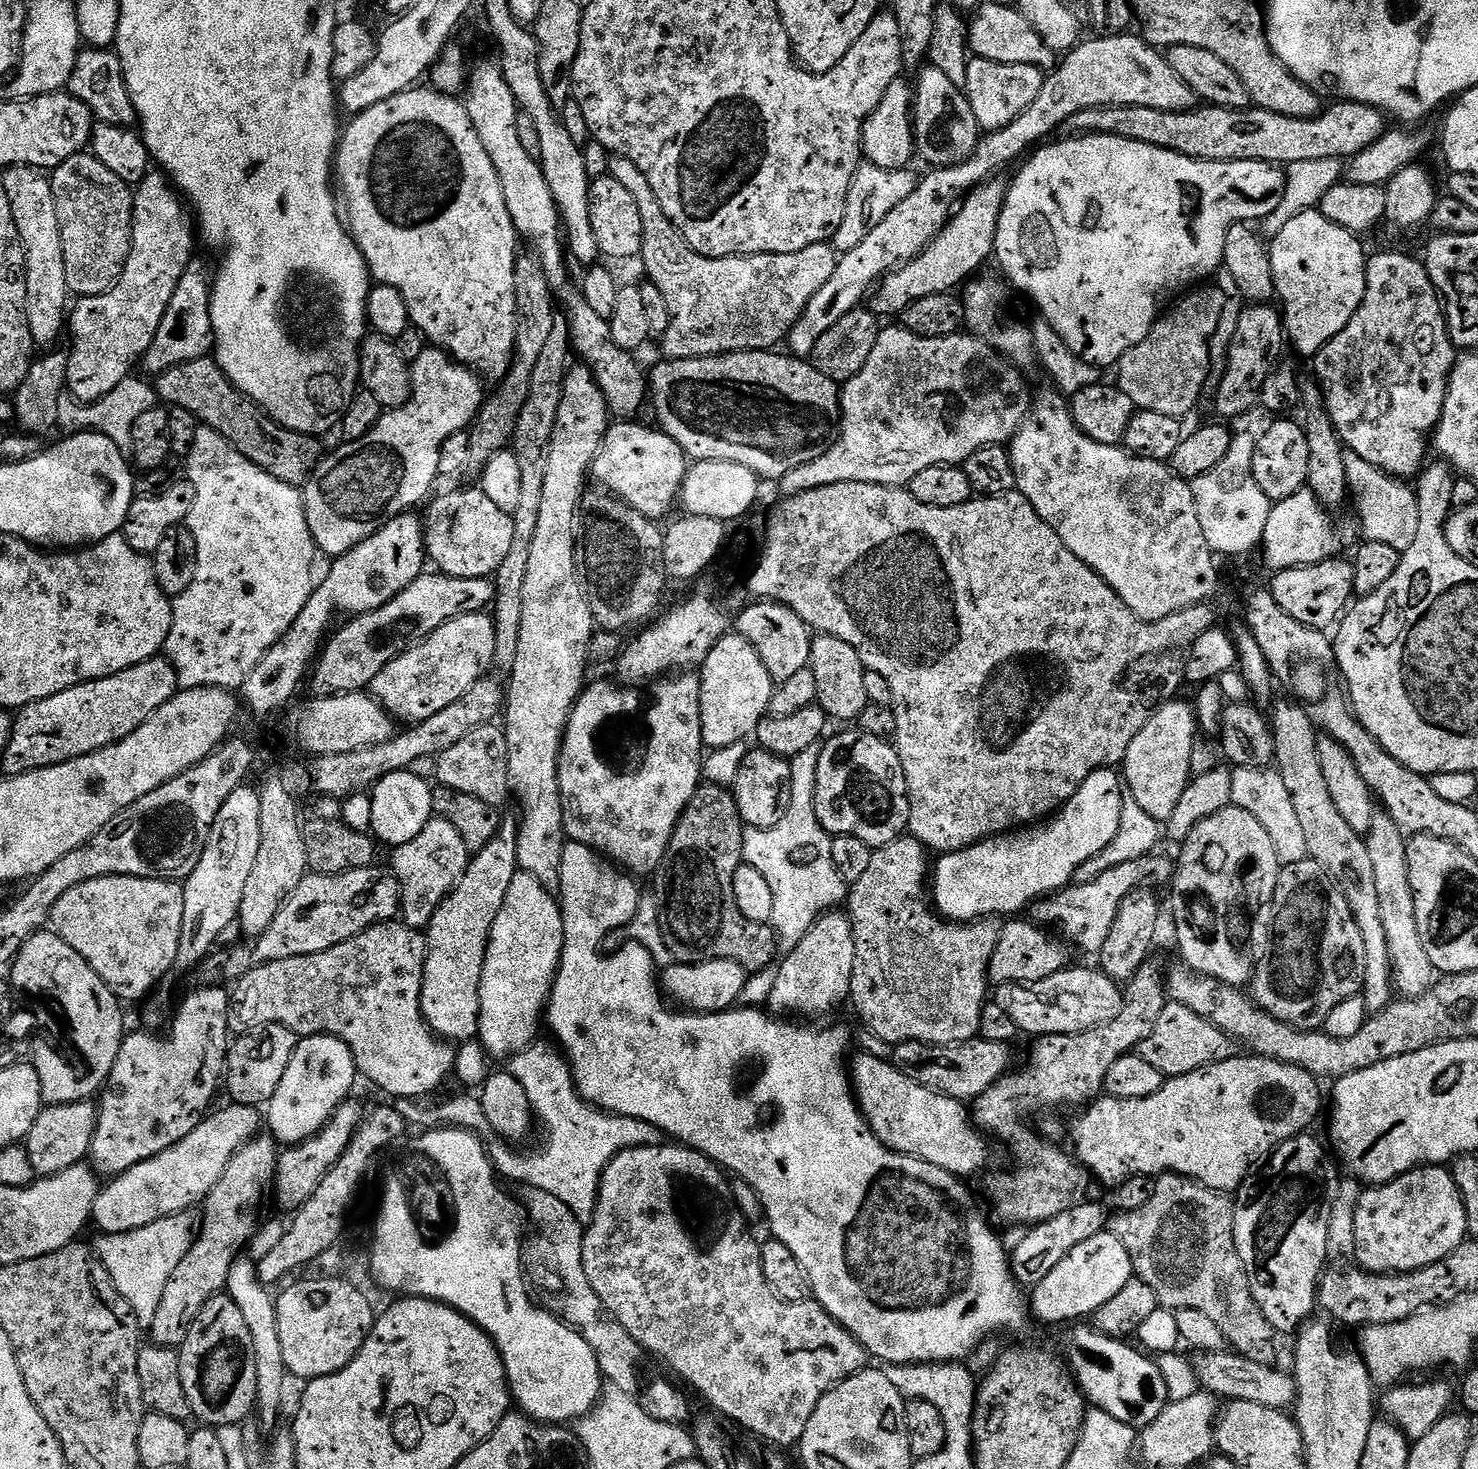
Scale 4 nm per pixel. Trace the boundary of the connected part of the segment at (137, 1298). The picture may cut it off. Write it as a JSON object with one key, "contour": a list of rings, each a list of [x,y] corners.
{"contour":[[[188,1214],[167,1216],[158,1222],[150,1222],[150,1226],[95,1237],[94,1251],[106,1266],[114,1286],[118,1286],[118,1294],[130,1302],[130,1310],[134,1310],[134,1318],[138,1318],[141,1329],[151,1329],[166,1282],[170,1282],[170,1274],[174,1274],[178,1262],[182,1262],[190,1250],[194,1239],[194,1220],[192,1224],[190,1217]]]}

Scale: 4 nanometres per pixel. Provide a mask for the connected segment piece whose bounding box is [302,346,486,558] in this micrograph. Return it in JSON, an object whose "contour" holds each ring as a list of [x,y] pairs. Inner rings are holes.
{"contour":[[[425,346],[422,354],[411,361],[410,371],[412,393],[408,395],[408,401],[400,408],[387,409],[365,437],[341,443],[337,452],[330,453],[328,457],[325,455],[312,469],[308,481],[302,485],[310,534],[317,549],[323,555],[325,552],[328,558],[354,550],[354,546],[370,538],[370,534],[386,526],[386,522],[390,522],[395,516],[415,509],[415,504],[423,505],[429,499],[428,491],[431,490],[432,483],[440,476],[439,452],[443,443],[451,435],[465,431],[475,421],[486,401],[486,393],[480,385],[481,377],[471,368],[456,363],[441,348]]]}

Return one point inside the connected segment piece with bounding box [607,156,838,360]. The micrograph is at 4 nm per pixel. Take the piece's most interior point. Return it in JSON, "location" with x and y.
{"location":[739,303]}

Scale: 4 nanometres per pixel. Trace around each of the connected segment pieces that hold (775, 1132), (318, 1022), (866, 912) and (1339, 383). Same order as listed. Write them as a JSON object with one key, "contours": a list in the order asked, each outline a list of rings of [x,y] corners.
{"contours":[[[[571,842],[565,843],[562,850],[562,870],[560,871],[560,887],[558,889],[558,903],[560,911],[564,913],[564,945],[562,946],[562,958],[560,959],[560,969],[556,971],[556,981],[552,987],[552,993],[548,996],[546,1005],[546,1024],[552,1027],[552,1032],[557,1036],[559,1047],[562,1049],[571,1069],[572,1080],[576,1084],[576,1090],[580,1093],[580,1097],[587,1100],[589,1104],[605,1111],[611,1112],[617,1116],[629,1116],[635,1120],[641,1120],[647,1124],[652,1124],[665,1137],[671,1138],[673,1141],[679,1142],[685,1148],[693,1148],[696,1152],[701,1152],[702,1155],[708,1157],[713,1164],[719,1166],[721,1169],[727,1170],[733,1177],[745,1180],[747,1184],[758,1194],[758,1198],[764,1207],[764,1215],[766,1217],[766,1224],[772,1227],[771,1235],[778,1242],[782,1242],[786,1246],[790,1246],[790,1254],[794,1254],[794,1258],[798,1258],[798,1262],[802,1266],[802,1270],[806,1274],[808,1287],[811,1295],[814,1297],[816,1303],[829,1312],[834,1319],[840,1323],[849,1332],[854,1334],[854,1338],[858,1338],[858,1342],[862,1342],[862,1346],[867,1350],[869,1357],[880,1359],[884,1364],[943,1364],[945,1362],[964,1362],[969,1358],[968,1355],[975,1350],[980,1344],[980,1339],[983,1336],[988,1336],[991,1332],[996,1332],[999,1328],[1020,1328],[1024,1324],[1024,1312],[1026,1316],[1026,1300],[1020,1297],[1022,1292],[1021,1285],[1017,1284],[1015,1276],[1012,1275],[1012,1266],[1010,1263],[1009,1253],[1005,1252],[1001,1237],[996,1234],[990,1223],[989,1217],[983,1216],[980,1213],[978,1205],[972,1201],[972,1196],[968,1193],[968,1188],[963,1179],[951,1176],[946,1170],[942,1170],[938,1166],[930,1166],[930,1162],[919,1160],[913,1156],[904,1156],[901,1152],[893,1152],[891,1148],[887,1148],[884,1143],[878,1139],[872,1132],[872,1127],[864,1119],[860,1113],[860,1105],[856,1103],[854,1089],[850,1079],[849,1069],[846,1067],[846,1057],[849,1055],[848,1043],[851,1042],[852,1036],[844,1028],[807,1028],[807,1023],[804,1022],[788,1022],[792,1024],[783,1024],[783,1019],[777,1018],[775,1015],[769,1014],[767,1011],[760,1008],[746,1008],[743,1006],[736,1006],[727,1012],[690,1012],[687,1010],[677,1010],[670,1006],[666,999],[661,985],[658,983],[658,972],[653,965],[651,954],[647,952],[645,946],[636,943],[626,943],[621,948],[608,955],[603,955],[600,951],[600,943],[608,932],[614,931],[616,928],[621,928],[634,918],[635,911],[638,910],[640,898],[642,895],[641,889],[636,889],[637,881],[633,879],[627,871],[621,870],[617,865],[609,862],[605,857],[595,853],[592,849],[586,847],[584,844],[574,844]]],[[[389,922],[376,924],[372,928],[362,930],[354,938],[346,938],[346,942],[338,942],[338,946],[330,946],[330,950],[322,950],[322,954],[306,954],[302,958],[282,958],[278,962],[270,962],[250,970],[241,980],[235,981],[230,992],[230,1033],[252,1032],[261,1028],[263,1024],[281,1024],[294,1030],[297,1037],[306,1036],[333,1036],[346,1046],[350,1046],[352,1057],[356,1063],[356,1071],[361,1077],[373,1080],[384,1092],[392,1096],[428,1096],[447,1076],[453,1075],[456,1067],[457,1049],[449,1041],[441,1040],[429,1028],[420,1009],[420,995],[422,994],[422,978],[424,977],[424,963],[428,953],[428,938],[421,929],[410,928],[404,922]]],[[[905,834],[894,842],[884,844],[875,849],[870,858],[870,866],[866,874],[858,878],[856,884],[851,885],[846,897],[846,915],[852,921],[854,930],[854,970],[852,971],[852,991],[850,1004],[856,1007],[860,1020],[887,1046],[905,1044],[906,1042],[922,1042],[923,1044],[961,1044],[967,1040],[977,1039],[980,1031],[980,1019],[982,1018],[982,1006],[990,996],[990,981],[988,979],[988,962],[994,952],[994,946],[998,944],[1001,925],[992,918],[981,918],[971,922],[949,922],[941,918],[930,907],[930,896],[926,891],[926,881],[930,876],[930,860],[928,864],[929,849],[911,834]]],[[[1380,252],[1373,260],[1371,257],[1367,261],[1366,294],[1362,298],[1354,318],[1350,318],[1348,325],[1323,350],[1316,353],[1314,379],[1320,385],[1320,393],[1324,396],[1324,409],[1328,411],[1328,416],[1336,427],[1336,433],[1340,435],[1340,441],[1343,442],[1345,449],[1358,454],[1358,458],[1370,462],[1374,467],[1388,473],[1393,478],[1408,478],[1406,476],[1412,478],[1419,473],[1425,463],[1424,455],[1430,452],[1430,433],[1440,420],[1442,406],[1446,402],[1448,393],[1448,379],[1452,377],[1452,368],[1456,365],[1457,359],[1458,349],[1448,333],[1448,320],[1444,317],[1444,305],[1440,299],[1440,293],[1432,284],[1425,261],[1423,259],[1415,260],[1414,257],[1407,256],[1404,252]]]]}

